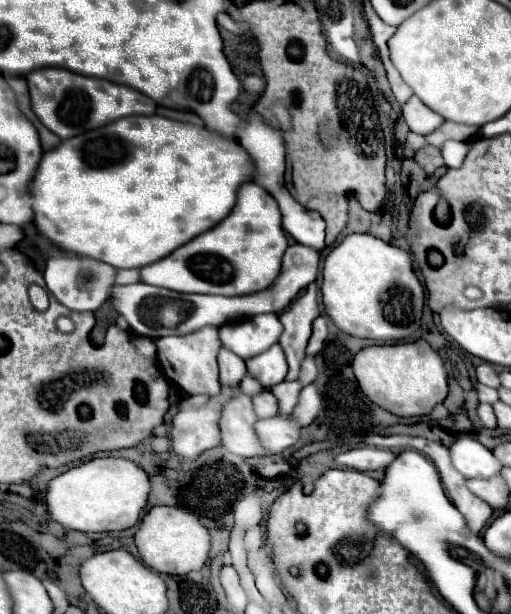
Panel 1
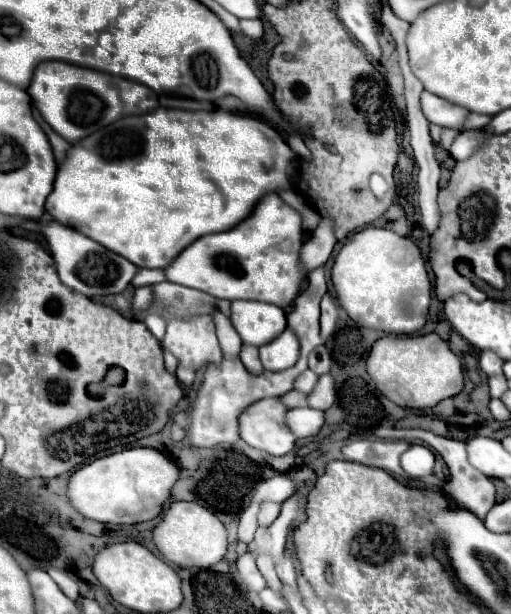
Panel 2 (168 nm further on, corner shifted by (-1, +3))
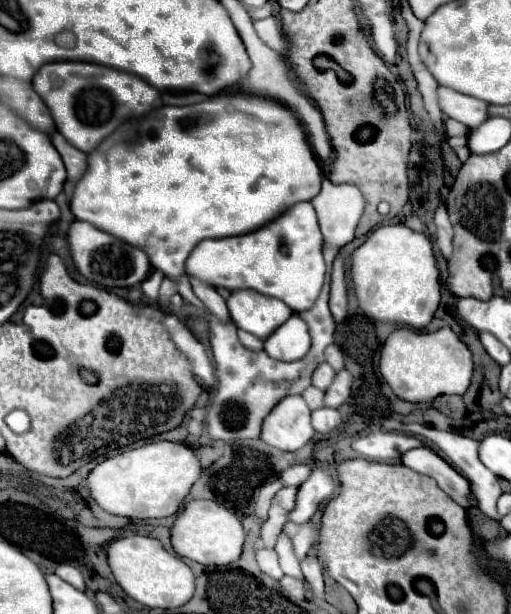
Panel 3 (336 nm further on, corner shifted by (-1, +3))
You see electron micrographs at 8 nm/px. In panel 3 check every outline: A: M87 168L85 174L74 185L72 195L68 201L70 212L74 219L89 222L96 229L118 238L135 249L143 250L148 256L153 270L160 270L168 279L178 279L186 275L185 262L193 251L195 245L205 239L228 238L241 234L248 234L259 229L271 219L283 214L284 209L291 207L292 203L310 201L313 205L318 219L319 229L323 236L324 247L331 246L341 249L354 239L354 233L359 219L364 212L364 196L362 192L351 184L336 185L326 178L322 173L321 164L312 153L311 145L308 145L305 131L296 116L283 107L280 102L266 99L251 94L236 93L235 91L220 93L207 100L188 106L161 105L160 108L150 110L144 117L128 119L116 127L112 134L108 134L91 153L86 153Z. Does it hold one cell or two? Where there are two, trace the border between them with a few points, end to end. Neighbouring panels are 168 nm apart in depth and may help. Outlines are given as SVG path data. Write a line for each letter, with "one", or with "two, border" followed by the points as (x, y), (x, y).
A: two, border (323, 176), (320, 189), (309, 200)

